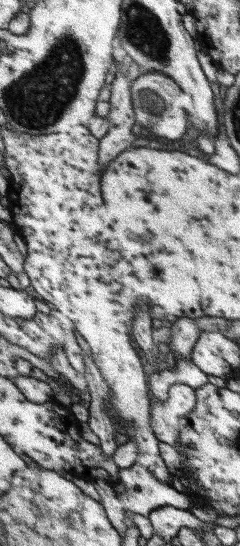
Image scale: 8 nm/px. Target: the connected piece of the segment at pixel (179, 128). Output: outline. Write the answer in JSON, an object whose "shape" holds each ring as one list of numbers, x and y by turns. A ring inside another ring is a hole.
{"shape":[[146,72,140,74,132,81,132,102,134,102,134,112,136,112,136,123,140,126,148,126,156,136,166,136,170,140,180,140,190,128,190,116,180,106,178,96,184,90,167,74,161,72]]}

